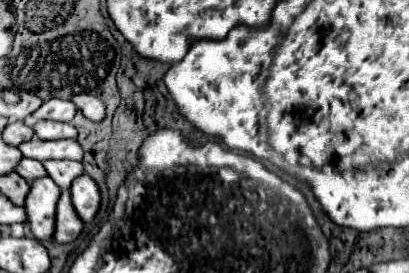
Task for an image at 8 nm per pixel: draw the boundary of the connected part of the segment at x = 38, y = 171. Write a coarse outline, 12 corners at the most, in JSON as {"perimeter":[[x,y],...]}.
{"perimeter":[[22,158],[16,172],[32,182],[46,176],[46,168],[36,162]]}

